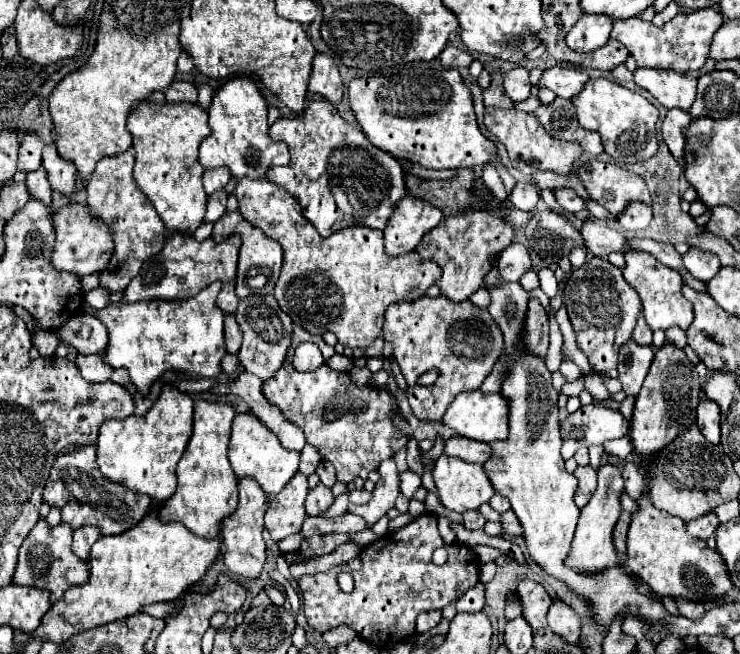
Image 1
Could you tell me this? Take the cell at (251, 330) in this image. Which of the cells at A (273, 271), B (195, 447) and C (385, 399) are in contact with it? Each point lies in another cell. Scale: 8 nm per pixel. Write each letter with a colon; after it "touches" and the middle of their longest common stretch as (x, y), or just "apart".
A: touches (256, 294)
B: apart
C: touches (286, 356)

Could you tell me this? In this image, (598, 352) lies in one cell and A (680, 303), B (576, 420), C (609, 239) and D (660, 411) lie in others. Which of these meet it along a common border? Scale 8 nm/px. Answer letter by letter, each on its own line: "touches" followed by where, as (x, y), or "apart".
A: touches (633, 289)
B: apart
C: touches (597, 256)
D: apart

